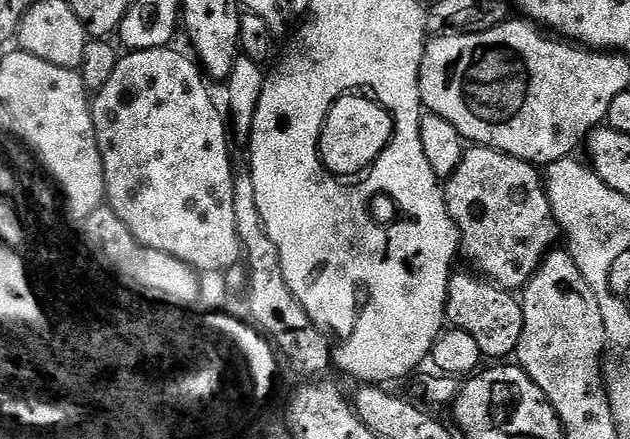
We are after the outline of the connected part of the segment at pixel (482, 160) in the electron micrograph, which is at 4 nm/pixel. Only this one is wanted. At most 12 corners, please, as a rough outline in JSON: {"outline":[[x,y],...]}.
{"outline":[[465,148],[443,190],[459,252],[523,290],[558,241],[541,170]]}

